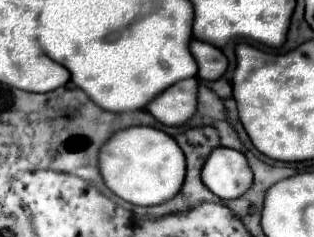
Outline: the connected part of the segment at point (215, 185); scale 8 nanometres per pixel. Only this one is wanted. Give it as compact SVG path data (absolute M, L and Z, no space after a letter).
M217 147L203 165L203 183L223 201L239 199L253 185L253 171L243 153Z

